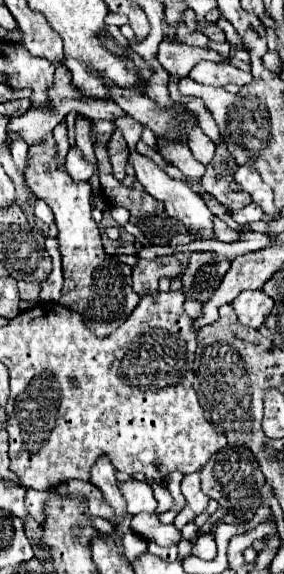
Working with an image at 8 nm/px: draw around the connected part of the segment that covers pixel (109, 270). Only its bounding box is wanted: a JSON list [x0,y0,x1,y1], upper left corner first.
[25,134,139,336]

